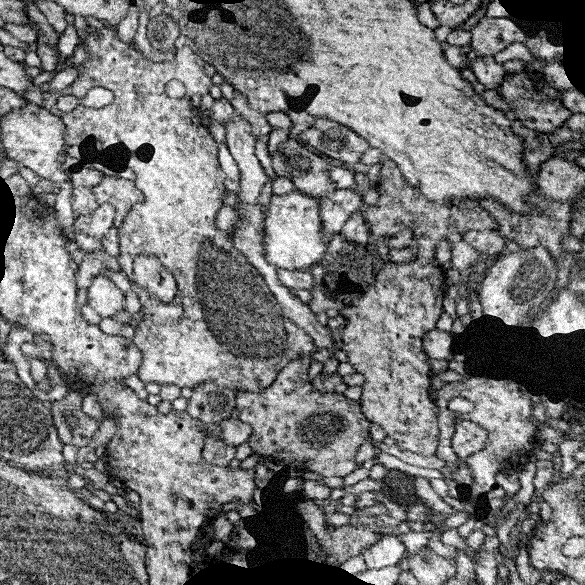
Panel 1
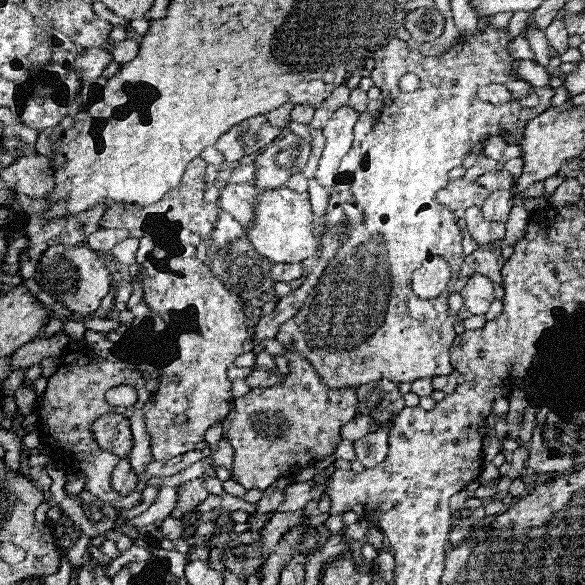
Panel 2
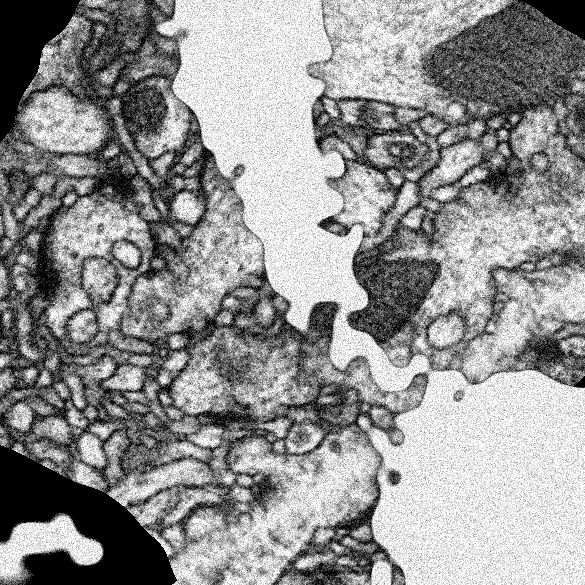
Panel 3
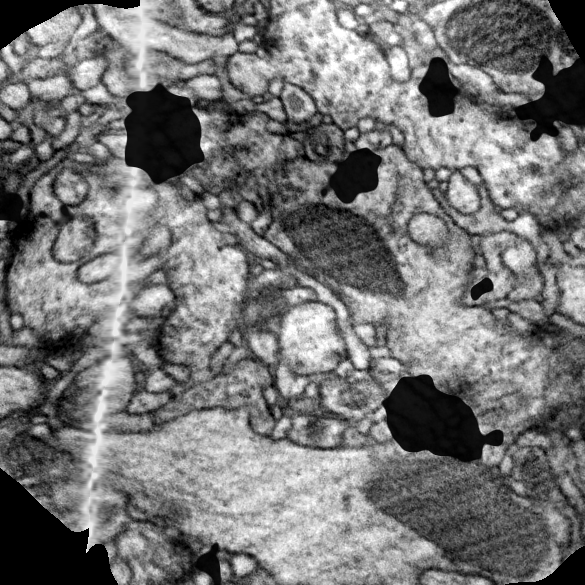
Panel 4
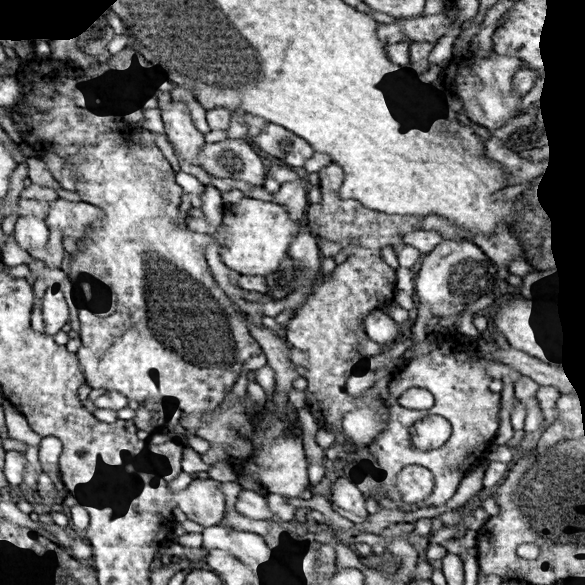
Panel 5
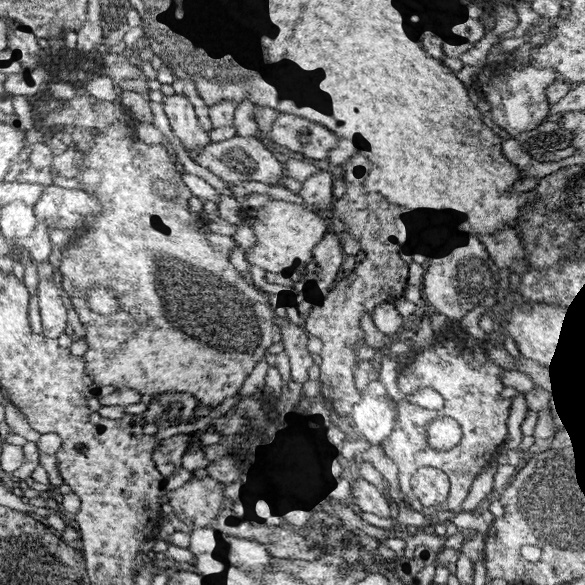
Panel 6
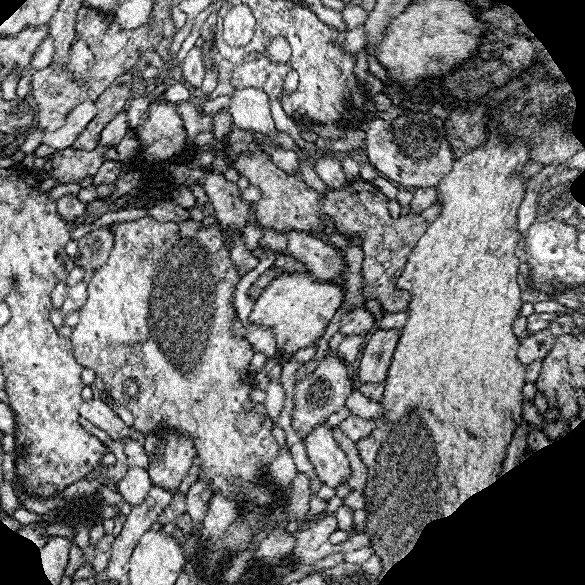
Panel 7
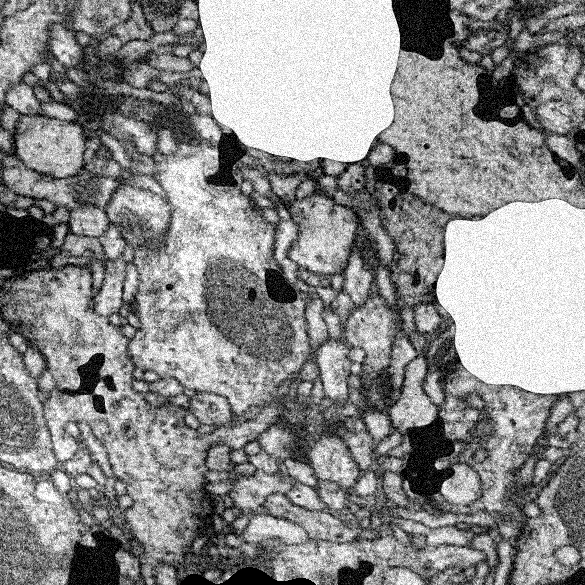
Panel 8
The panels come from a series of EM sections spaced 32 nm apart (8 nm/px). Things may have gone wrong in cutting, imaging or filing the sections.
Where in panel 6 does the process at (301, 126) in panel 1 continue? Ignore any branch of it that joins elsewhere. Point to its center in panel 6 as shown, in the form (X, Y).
(266, 118)

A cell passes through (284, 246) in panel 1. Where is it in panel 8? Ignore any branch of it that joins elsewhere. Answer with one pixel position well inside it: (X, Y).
(327, 232)

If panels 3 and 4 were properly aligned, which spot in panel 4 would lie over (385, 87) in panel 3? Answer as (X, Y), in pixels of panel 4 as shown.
(334, 464)

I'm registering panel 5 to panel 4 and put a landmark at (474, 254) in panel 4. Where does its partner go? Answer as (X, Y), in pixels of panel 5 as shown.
(69, 251)

